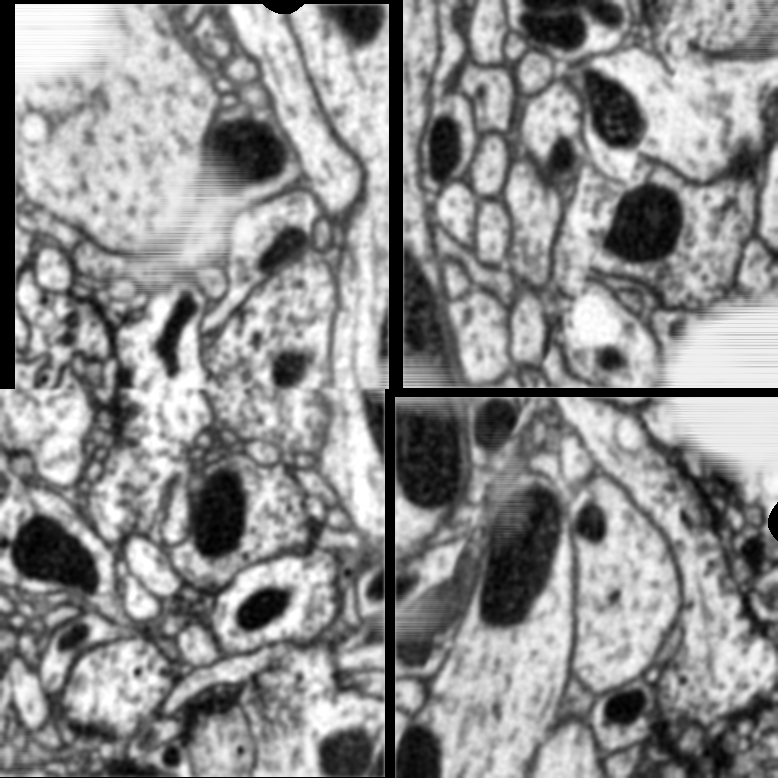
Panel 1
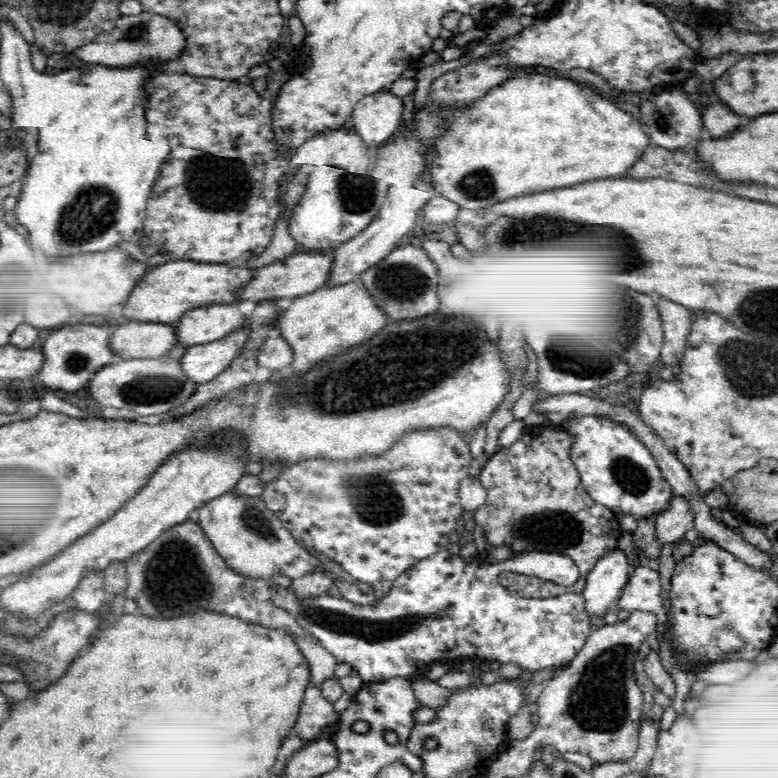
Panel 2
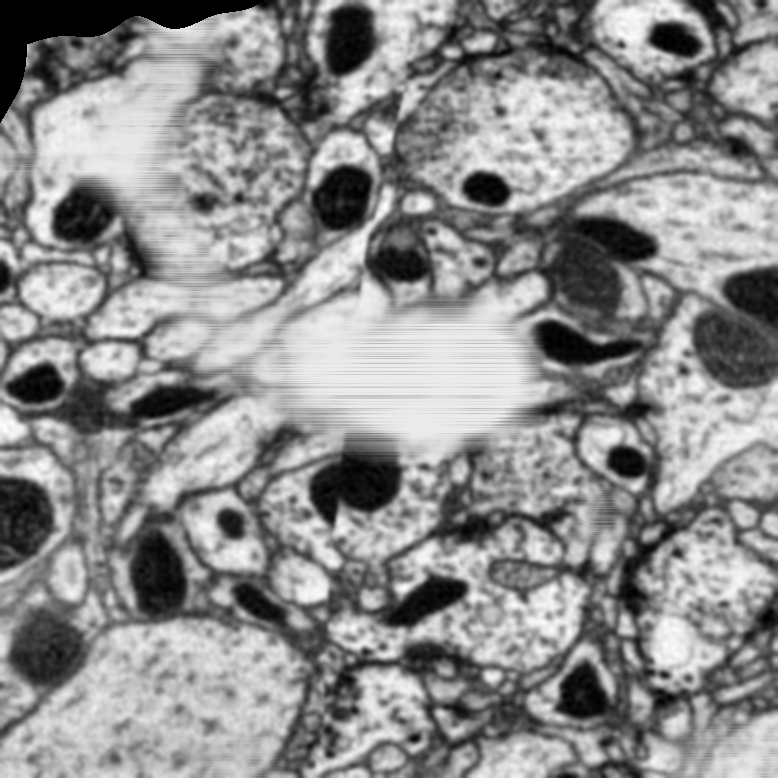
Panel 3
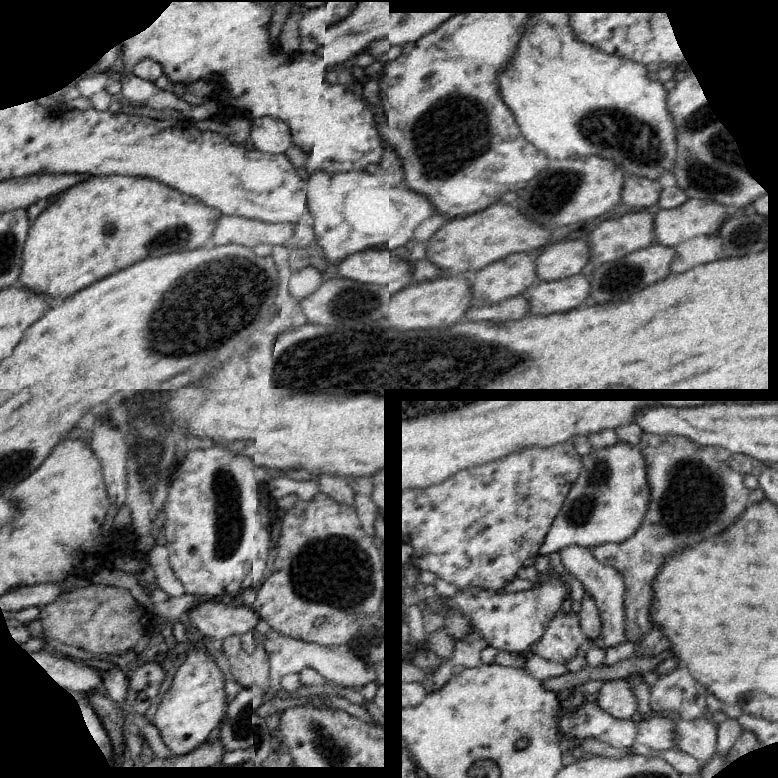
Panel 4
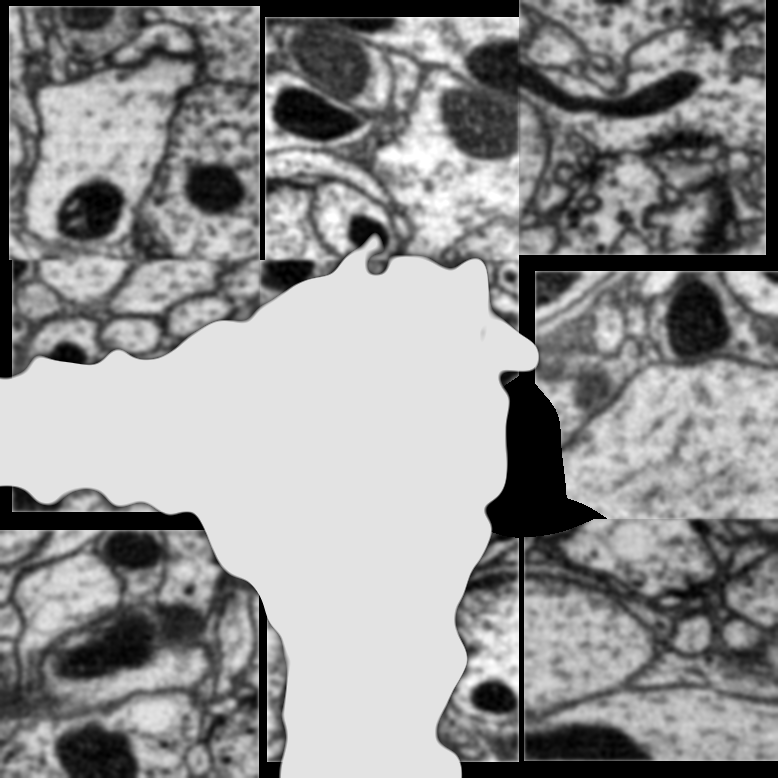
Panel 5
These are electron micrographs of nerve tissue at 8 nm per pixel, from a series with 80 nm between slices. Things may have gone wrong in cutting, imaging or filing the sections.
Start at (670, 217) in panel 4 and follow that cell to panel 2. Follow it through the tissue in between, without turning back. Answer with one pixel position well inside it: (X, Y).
(9, 361)

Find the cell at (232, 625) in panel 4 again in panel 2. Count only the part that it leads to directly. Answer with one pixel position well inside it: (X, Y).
(671, 526)

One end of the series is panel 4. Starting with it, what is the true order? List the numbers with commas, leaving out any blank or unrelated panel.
4, 1, 2, 5, 3

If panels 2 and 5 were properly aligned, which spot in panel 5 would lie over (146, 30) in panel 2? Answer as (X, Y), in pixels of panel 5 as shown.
(168, 37)

